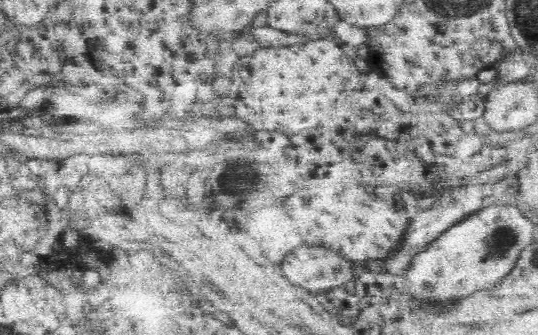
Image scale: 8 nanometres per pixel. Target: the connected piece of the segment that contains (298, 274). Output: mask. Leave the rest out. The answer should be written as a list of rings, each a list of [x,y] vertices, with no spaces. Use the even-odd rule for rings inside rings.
[[[303,242],[292,249],[287,259],[277,267],[288,282],[310,293],[335,288],[347,282],[356,267],[333,248],[321,244]]]

